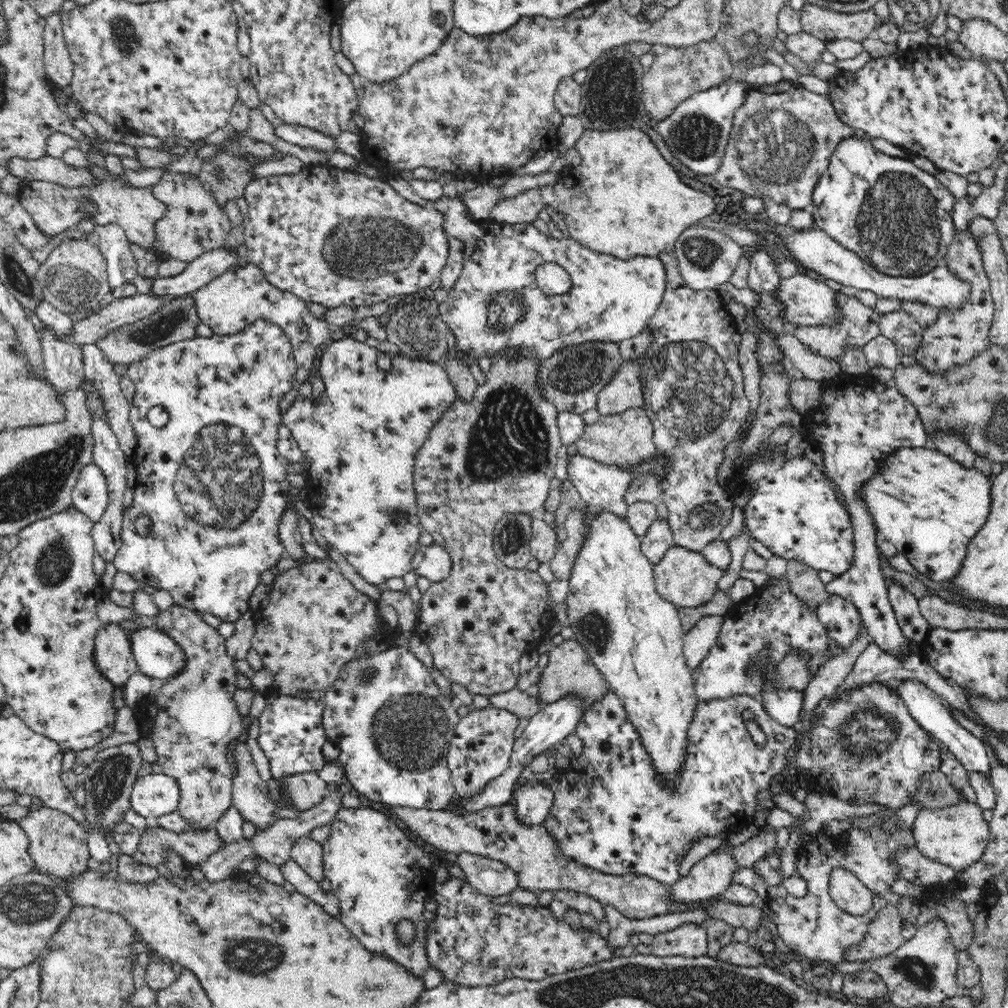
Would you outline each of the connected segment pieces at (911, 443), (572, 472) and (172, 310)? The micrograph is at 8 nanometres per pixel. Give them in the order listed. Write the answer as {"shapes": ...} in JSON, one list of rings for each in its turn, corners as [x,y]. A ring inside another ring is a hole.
{"shapes":[[[[842,372],[834,378],[820,381],[823,388],[820,405],[805,415],[803,435],[808,443],[821,451],[826,475],[834,481],[844,496],[853,526],[854,546],[852,566],[843,575],[826,584],[826,590],[849,601],[859,611],[862,624],[883,651],[904,660],[910,652],[892,609],[887,581],[880,566],[878,549],[881,537],[872,515],[861,497],[863,486],[877,474],[895,450],[929,447],[930,438],[918,409],[895,387],[876,381],[868,375]]],[[[577,452],[573,455],[568,455],[567,469],[568,479],[581,494],[583,505],[592,508],[601,507],[618,517],[626,518],[623,504],[626,488],[628,488],[628,484],[632,478],[642,475],[645,471],[646,473],[652,471],[653,464],[642,464],[642,466],[636,468],[635,472],[627,472],[627,470],[621,470],[618,466],[605,466],[604,464],[599,464],[592,458],[588,458],[582,453]]],[[[188,294],[186,298],[171,298],[156,314],[140,319],[139,322],[129,323],[109,331],[108,334],[94,344],[114,366],[117,364],[130,366],[144,360],[152,350],[169,346],[174,342],[197,338],[197,327],[200,324],[201,320],[198,318],[198,313],[196,313],[194,299]]]]}

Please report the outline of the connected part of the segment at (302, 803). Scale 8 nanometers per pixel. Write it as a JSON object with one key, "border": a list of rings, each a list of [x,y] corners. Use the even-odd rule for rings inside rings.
{"border":[[[317,771],[292,774],[284,778],[284,782],[292,803],[299,812],[310,810],[323,802],[332,788],[319,777]]]}

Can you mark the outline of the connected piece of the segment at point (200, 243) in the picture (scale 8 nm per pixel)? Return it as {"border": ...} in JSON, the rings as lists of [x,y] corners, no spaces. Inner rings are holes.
{"border":[[[166,169],[160,180],[152,184],[150,189],[152,195],[166,205],[166,214],[154,222],[156,240],[152,248],[162,260],[174,258],[189,263],[206,251],[225,246],[226,237],[233,229],[234,223],[197,175],[170,172]]]}

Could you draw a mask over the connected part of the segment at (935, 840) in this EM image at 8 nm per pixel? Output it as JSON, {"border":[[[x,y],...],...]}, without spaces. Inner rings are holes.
{"border":[[[962,802],[942,810],[922,810],[913,824],[916,848],[926,858],[964,872],[974,866],[984,854],[991,840],[989,825],[984,820],[978,804]]]}

